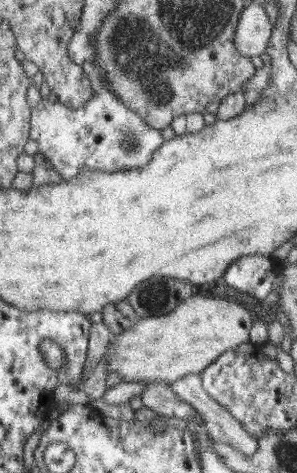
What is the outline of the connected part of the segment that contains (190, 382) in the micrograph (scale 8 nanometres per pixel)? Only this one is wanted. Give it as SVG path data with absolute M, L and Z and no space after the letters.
M201 374L187 375L171 382L170 386L177 396L202 415L214 441L227 442L249 456L258 448L258 438L245 431L242 423L205 391Z

